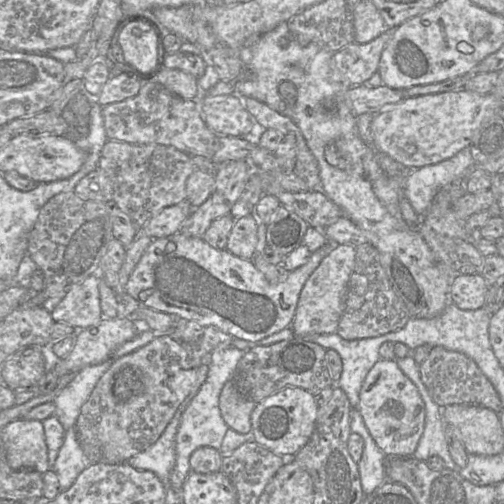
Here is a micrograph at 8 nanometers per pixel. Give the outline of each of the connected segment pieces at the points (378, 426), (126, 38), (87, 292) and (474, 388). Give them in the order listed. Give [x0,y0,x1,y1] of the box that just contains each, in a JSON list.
[[357,360,425,457],[118,21,166,77],[51,272,104,330],[420,346,500,412]]

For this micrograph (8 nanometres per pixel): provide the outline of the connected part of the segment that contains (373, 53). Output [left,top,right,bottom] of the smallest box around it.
[331,28,396,87]

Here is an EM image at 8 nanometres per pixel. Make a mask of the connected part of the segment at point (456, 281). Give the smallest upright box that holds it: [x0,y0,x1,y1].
[450,273,489,310]

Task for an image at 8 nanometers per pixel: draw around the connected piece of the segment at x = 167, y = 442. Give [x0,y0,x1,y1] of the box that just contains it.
[126,401,191,502]

